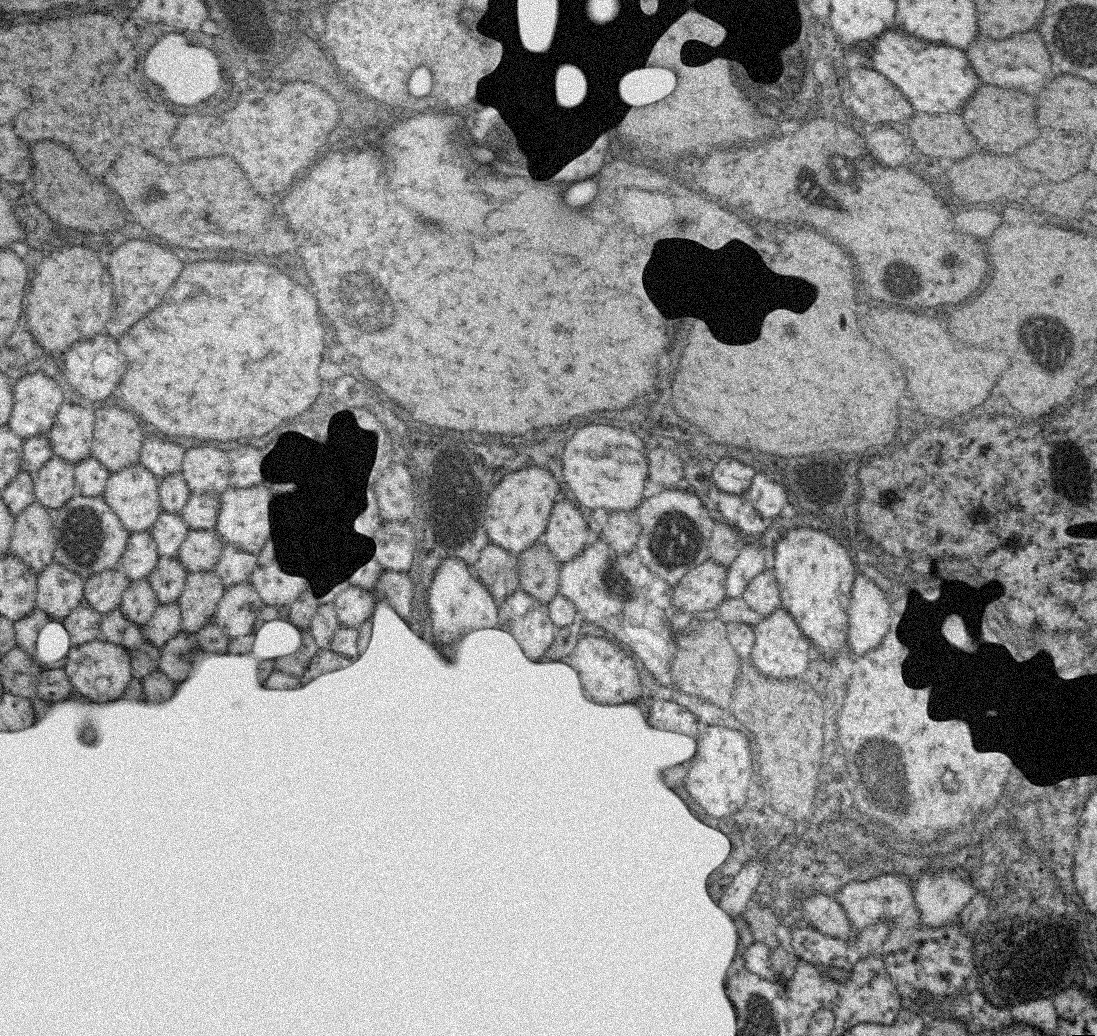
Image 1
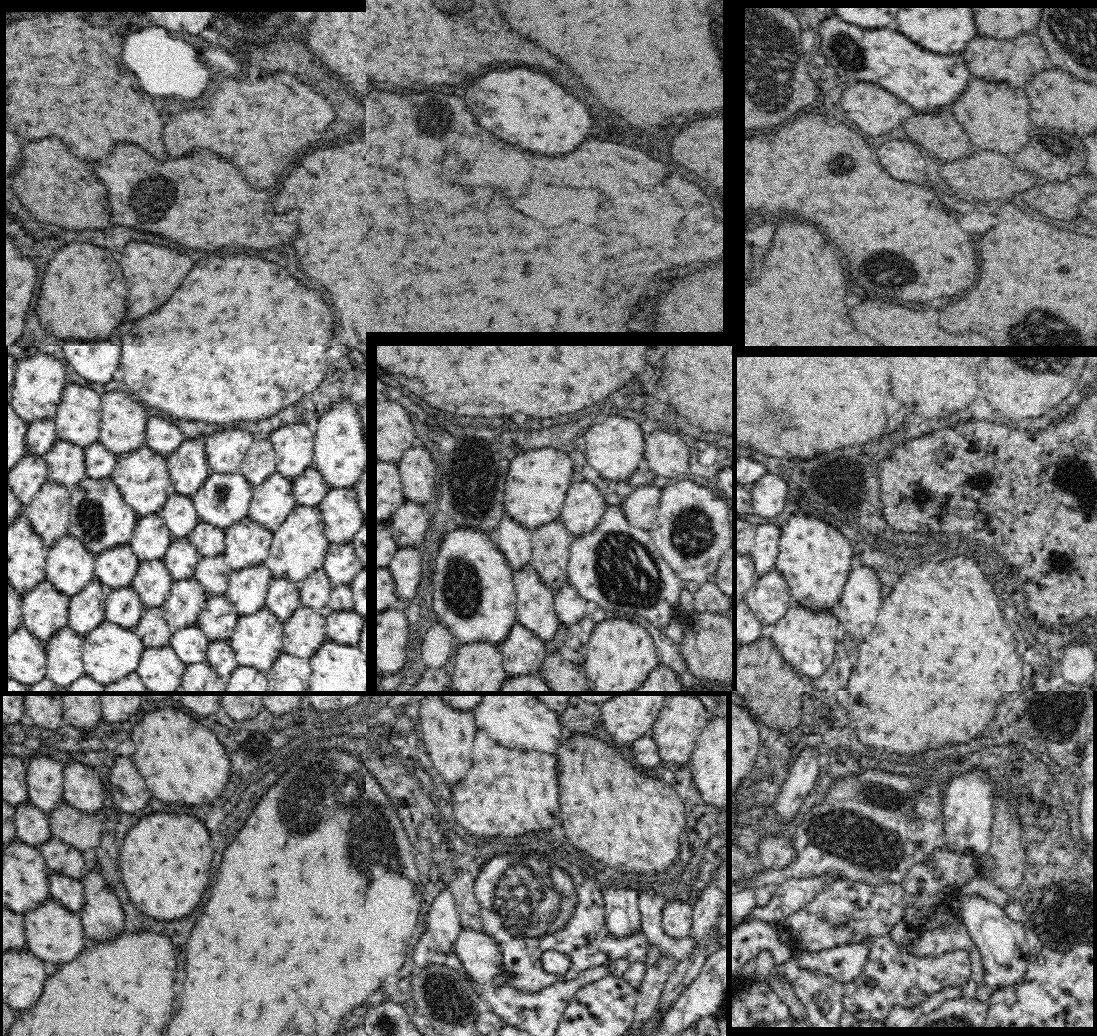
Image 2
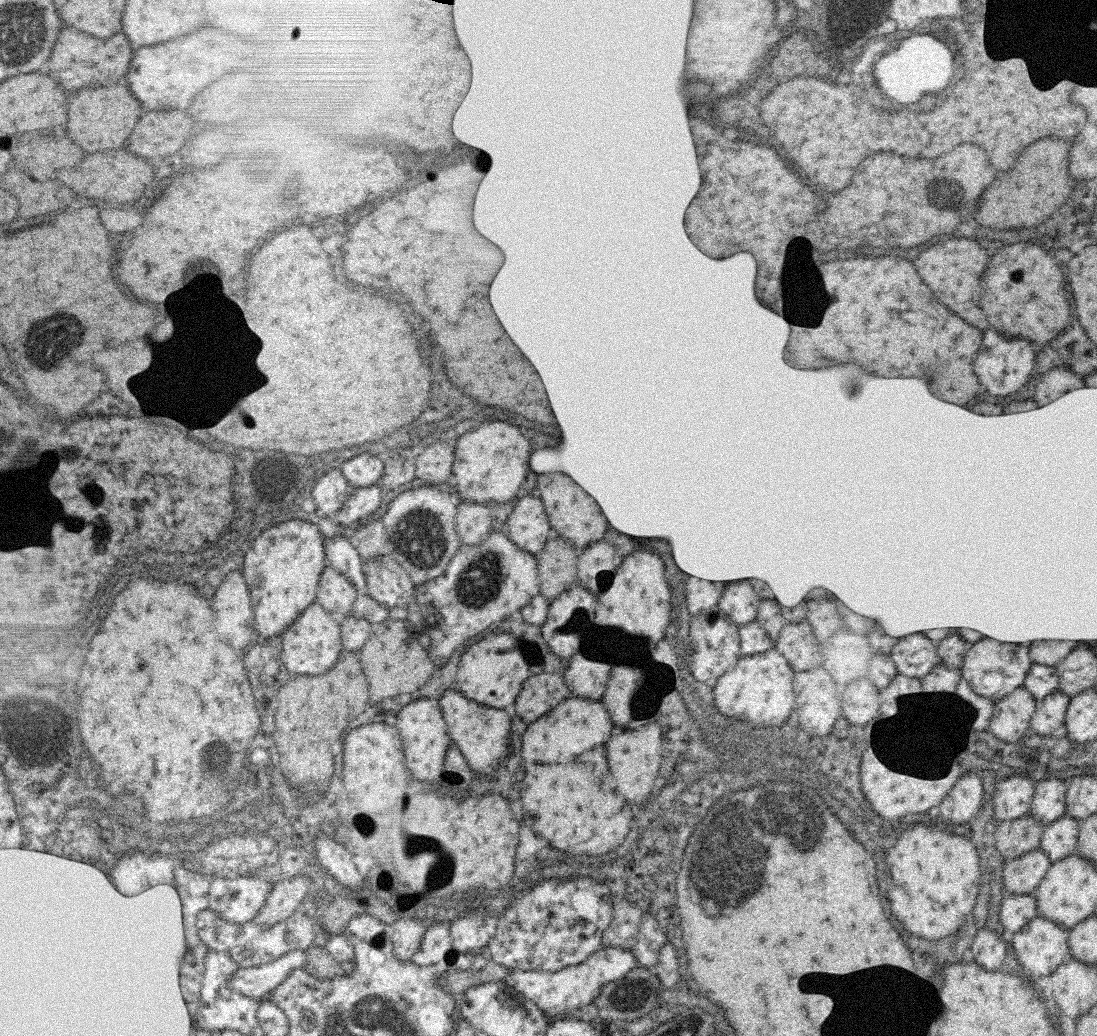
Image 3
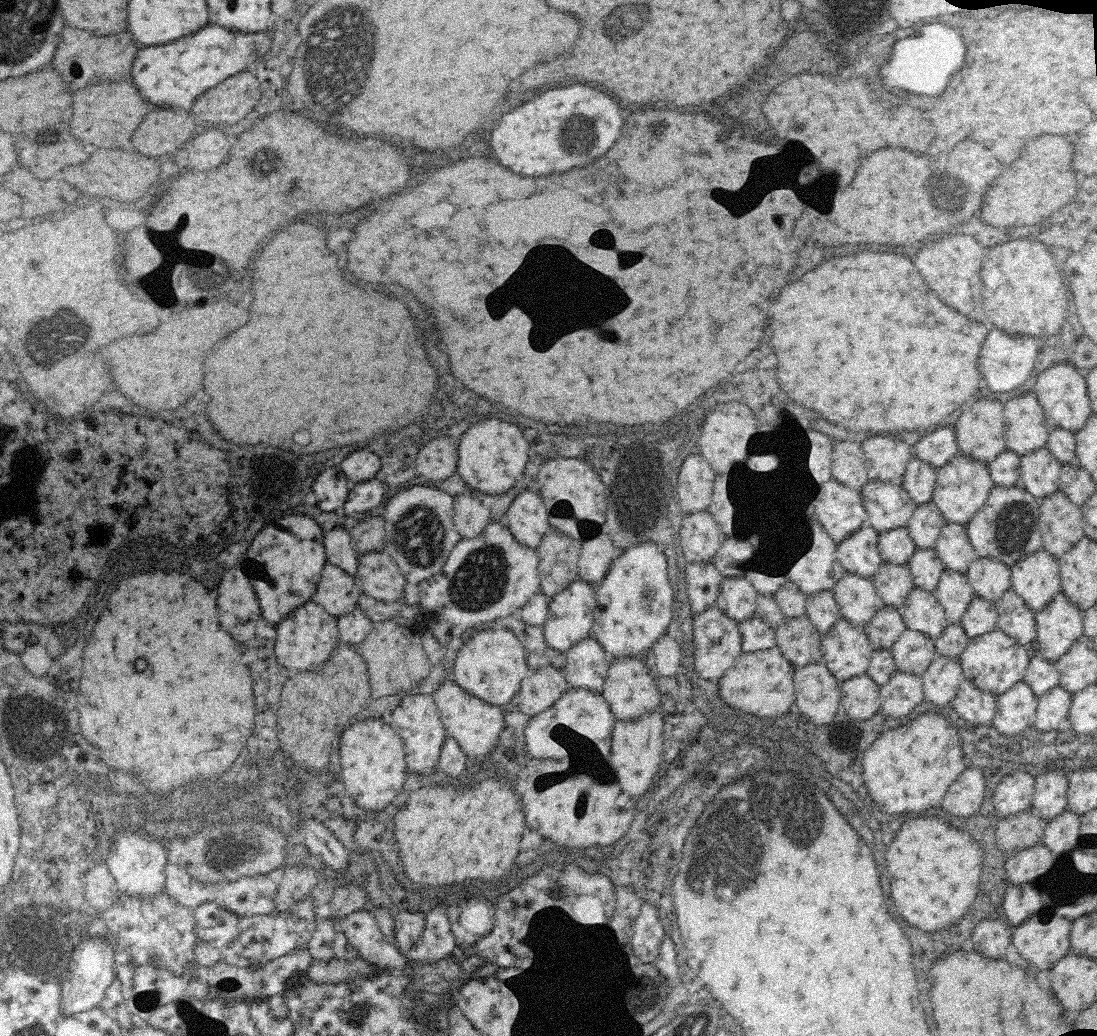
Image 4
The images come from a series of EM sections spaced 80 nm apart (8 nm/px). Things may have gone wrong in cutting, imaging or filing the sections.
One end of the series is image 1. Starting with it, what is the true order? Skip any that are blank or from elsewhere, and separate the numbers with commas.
1, 3, 4, 2

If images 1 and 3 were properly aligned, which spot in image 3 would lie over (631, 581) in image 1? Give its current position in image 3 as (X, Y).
(465, 581)

